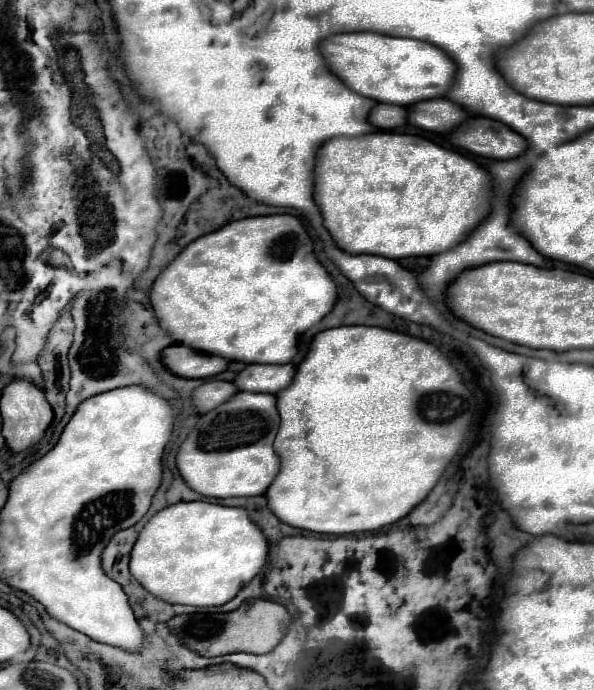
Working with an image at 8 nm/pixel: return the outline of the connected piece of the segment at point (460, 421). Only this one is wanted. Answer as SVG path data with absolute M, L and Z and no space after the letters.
M340 326L316 334L308 356L296 370L294 382L286 390L278 392L278 410L280 410L282 424L274 448L276 454L280 456L280 472L266 492L270 510L282 522L302 530L310 530L318 534L352 534L352 532L380 530L384 526L398 522L400 518L408 516L430 494L430 490L440 482L442 474L446 472L446 466L452 462L452 458L458 454L458 450L466 440L468 426L476 410L476 398L466 388L464 378L454 368L450 358L434 344L404 332L394 332L378 326Z

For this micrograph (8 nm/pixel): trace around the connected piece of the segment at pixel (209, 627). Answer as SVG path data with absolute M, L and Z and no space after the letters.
M248 600L238 610L228 614L178 615L170 619L168 628L180 638L182 644L192 648L202 656L222 656L230 652L248 652L248 654L268 654L272 652L292 624L290 612L270 600Z

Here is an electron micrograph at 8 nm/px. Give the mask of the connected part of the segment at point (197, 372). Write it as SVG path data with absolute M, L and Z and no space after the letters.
M172 344L162 352L162 358L168 370L182 378L212 378L226 372L230 366L230 360L226 358L204 354L184 344Z

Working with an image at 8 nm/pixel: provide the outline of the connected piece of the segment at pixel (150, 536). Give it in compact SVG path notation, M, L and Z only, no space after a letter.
M180 502L160 510L140 532L132 554L130 574L154 596L170 604L222 606L232 600L266 564L268 540L248 518L246 508L228 508L208 502Z

